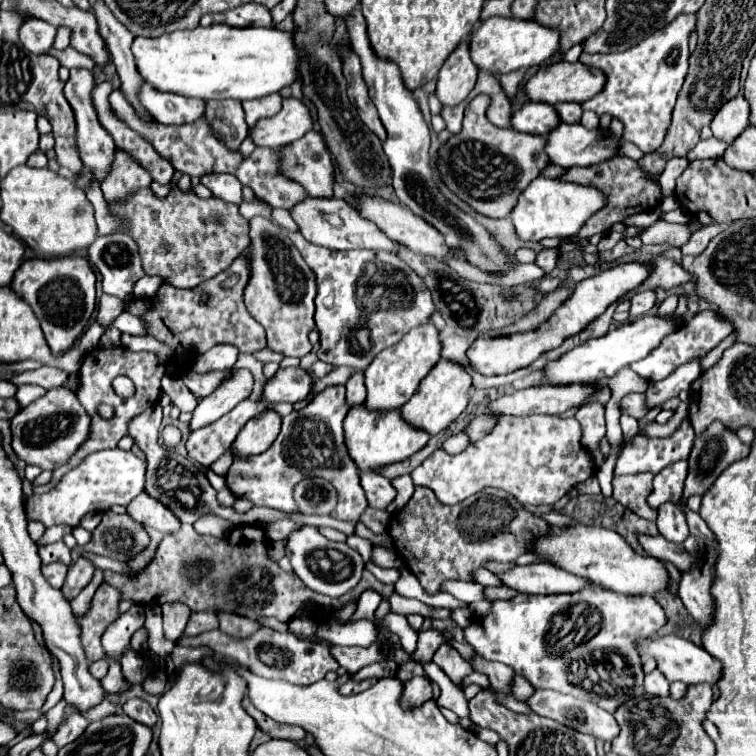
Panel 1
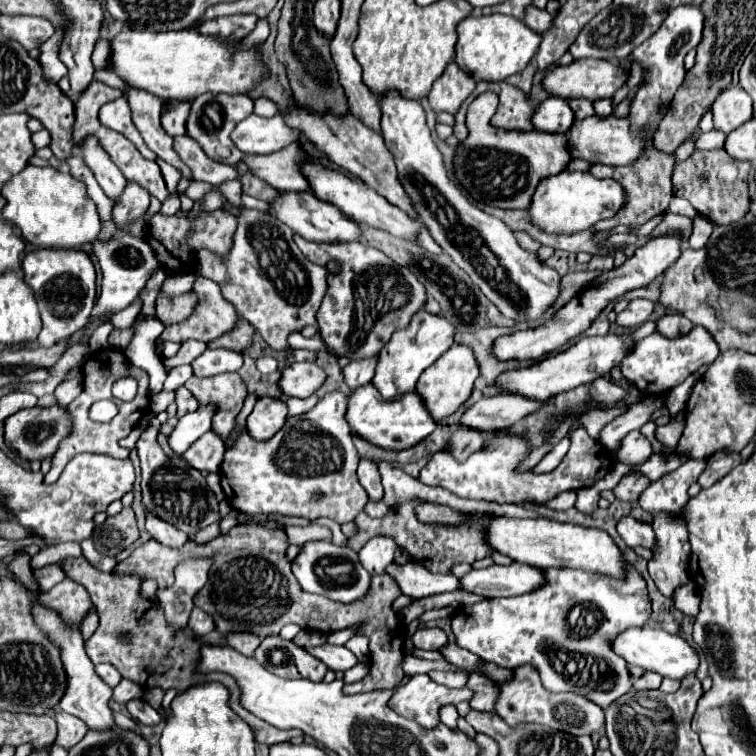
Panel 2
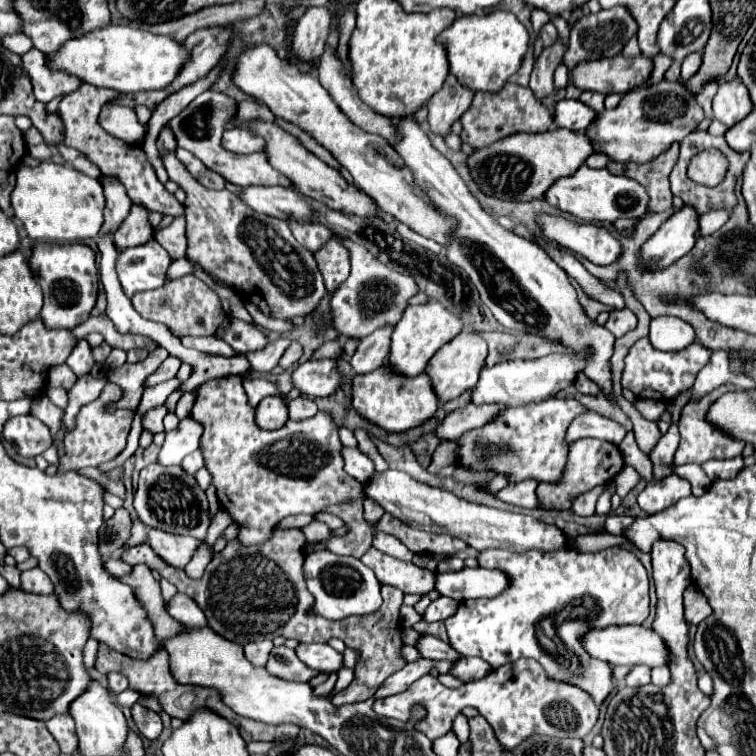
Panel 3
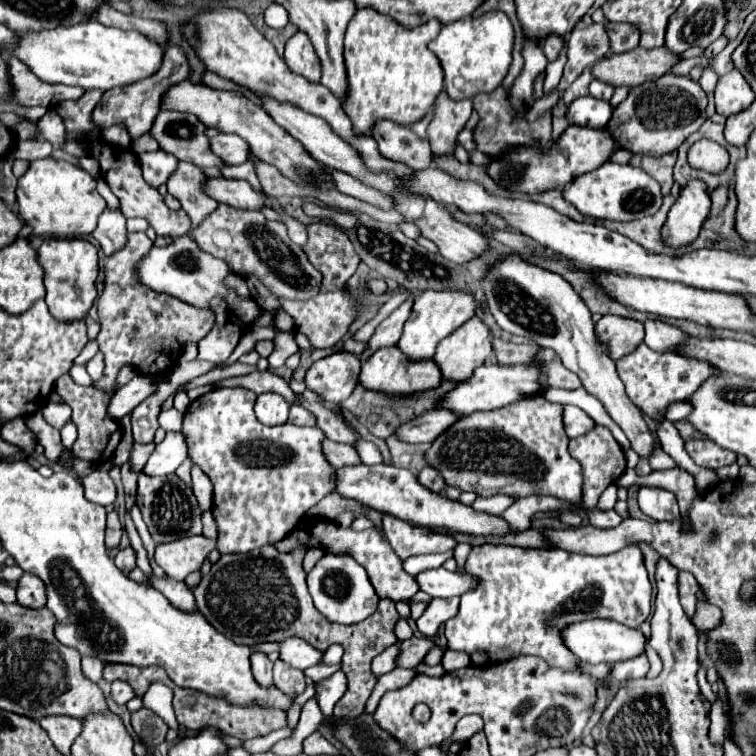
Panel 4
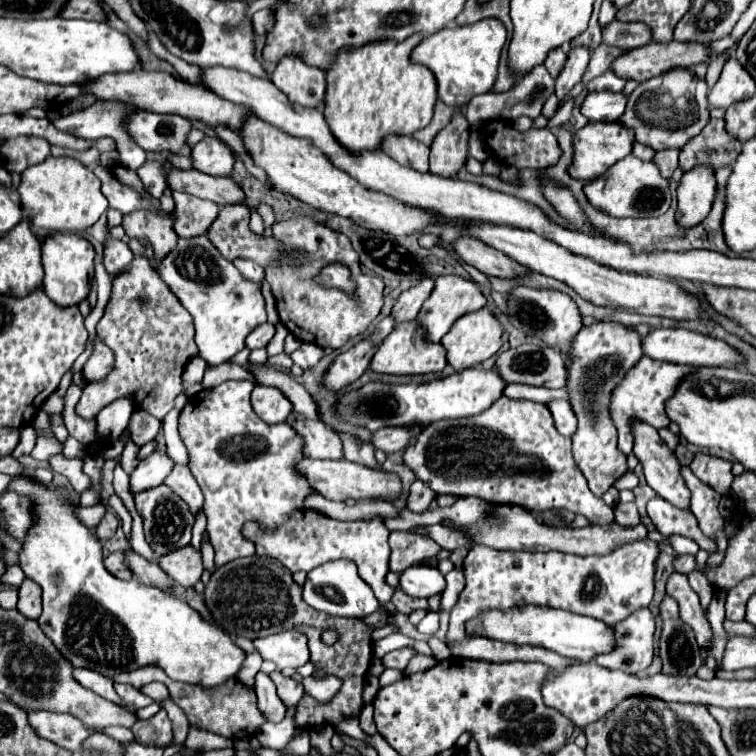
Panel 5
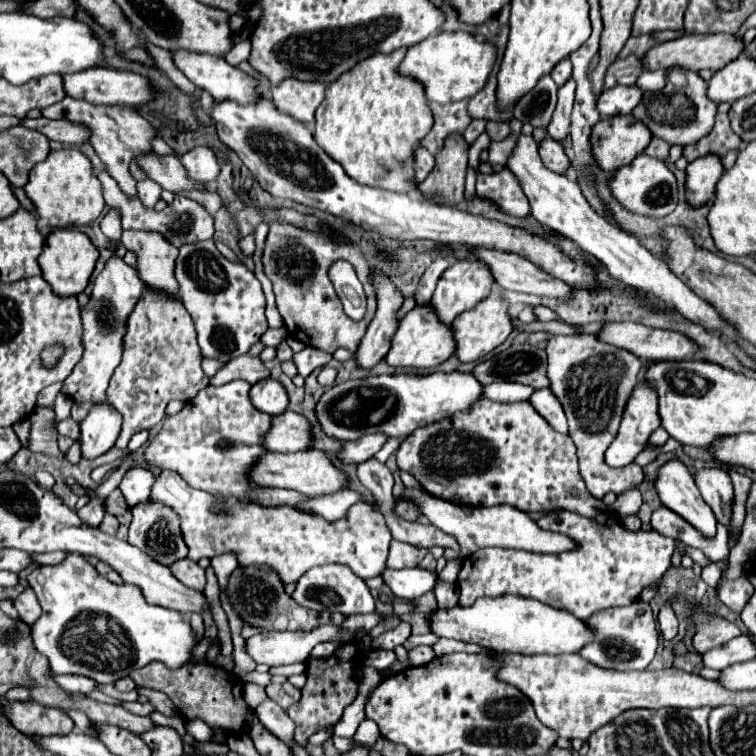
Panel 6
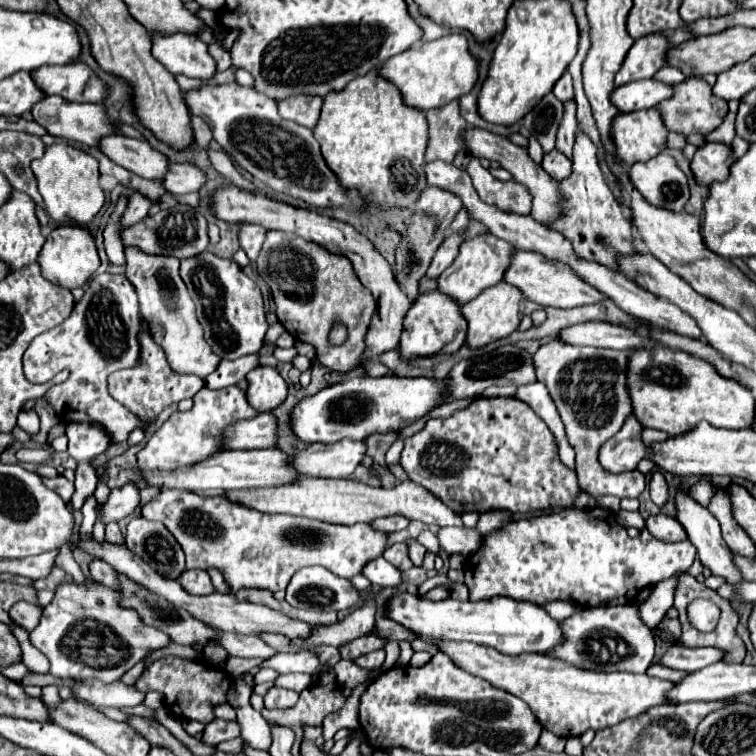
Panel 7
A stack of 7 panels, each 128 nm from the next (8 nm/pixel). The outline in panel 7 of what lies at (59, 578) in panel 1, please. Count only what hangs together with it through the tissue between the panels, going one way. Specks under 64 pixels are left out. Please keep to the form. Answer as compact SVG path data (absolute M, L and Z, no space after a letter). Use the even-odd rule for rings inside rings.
M16 602L10 608L10 620L28 632L36 628L36 624L40 622L40 616L42 616L42 608L28 602Z

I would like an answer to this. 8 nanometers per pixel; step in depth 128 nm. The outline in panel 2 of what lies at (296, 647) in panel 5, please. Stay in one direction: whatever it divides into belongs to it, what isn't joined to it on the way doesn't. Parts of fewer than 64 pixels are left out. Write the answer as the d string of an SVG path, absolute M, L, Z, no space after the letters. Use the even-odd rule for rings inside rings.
M324 644L324 646L318 646L318 648L304 648L304 650L308 654L312 654L316 660L320 660L322 664L326 664L332 672L338 672L338 670L344 672L358 662L356 656L346 646Z

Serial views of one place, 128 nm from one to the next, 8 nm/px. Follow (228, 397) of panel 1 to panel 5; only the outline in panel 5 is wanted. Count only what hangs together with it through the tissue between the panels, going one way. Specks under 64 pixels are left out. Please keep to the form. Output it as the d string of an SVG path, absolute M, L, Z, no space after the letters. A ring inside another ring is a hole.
M152 452L130 474L130 492L136 496L144 490L160 486L164 476L168 476L168 470L172 470L172 464L174 462L164 452Z

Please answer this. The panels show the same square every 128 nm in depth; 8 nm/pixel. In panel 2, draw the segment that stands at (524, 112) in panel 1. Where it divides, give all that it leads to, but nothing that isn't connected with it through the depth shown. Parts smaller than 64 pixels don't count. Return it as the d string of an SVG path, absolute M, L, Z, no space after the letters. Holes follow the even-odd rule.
M552 96L536 108L536 112L532 116L532 122L534 122L536 130L568 132L574 124L574 112L572 112L566 98Z

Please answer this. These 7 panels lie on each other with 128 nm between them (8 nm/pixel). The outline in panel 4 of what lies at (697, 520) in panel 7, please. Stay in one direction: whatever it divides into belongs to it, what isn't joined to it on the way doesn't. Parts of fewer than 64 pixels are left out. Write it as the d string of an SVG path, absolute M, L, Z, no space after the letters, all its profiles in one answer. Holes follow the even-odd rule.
M508 256L482 280L482 290L488 298L488 308L502 330L524 336L538 346L554 348L562 364L580 378L586 392L596 396L606 406L612 420L628 436L632 450L642 458L652 456L656 450L654 434L648 428L642 412L628 400L624 384L616 374L616 364L612 364L608 354L604 354L604 348L600 348L600 342L594 336L594 322L588 306L562 276L526 264L518 256Z

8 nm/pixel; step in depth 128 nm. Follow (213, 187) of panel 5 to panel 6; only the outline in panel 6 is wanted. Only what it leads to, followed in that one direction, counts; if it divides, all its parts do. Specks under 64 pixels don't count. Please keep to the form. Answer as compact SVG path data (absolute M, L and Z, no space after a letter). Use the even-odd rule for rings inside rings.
M150 152L150 154L138 156L136 164L138 168L146 172L150 180L160 184L162 190L176 194L180 190L204 190L206 188L204 184L192 184L192 180L188 180L178 156L158 156Z

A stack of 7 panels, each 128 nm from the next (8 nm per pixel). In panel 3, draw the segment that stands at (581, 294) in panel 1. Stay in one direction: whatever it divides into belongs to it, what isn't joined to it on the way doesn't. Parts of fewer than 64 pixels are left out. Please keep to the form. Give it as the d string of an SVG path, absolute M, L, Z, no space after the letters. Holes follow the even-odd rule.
M682 206L660 226L648 244L644 244L644 260L654 260L660 268L676 262L694 246L696 232L698 212L692 206Z

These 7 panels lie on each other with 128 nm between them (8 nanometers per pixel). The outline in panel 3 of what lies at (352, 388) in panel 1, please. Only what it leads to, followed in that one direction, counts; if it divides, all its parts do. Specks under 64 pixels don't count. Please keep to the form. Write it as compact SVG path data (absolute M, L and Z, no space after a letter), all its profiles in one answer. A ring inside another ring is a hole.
M382 326L358 344L354 356L350 358L350 366L352 366L354 374L372 372L372 370L380 368L380 364L384 364L384 360L388 358L388 352L390 352L392 332L394 332L394 326Z

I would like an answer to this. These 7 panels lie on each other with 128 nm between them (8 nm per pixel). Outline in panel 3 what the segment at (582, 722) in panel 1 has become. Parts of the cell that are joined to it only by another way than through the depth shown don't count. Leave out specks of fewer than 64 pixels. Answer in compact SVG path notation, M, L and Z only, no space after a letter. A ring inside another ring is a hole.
M520 658L512 664L504 664L480 680L462 684L460 688L446 688L438 678L426 674L416 680L408 690L376 700L374 710L380 716L396 718L402 722L410 720L410 708L414 704L424 704L428 718L414 724L414 728L426 734L430 740L436 740L452 730L452 722L466 706L474 706L480 716L492 726L494 736L502 750L514 750L518 744L530 736L552 736L552 738L584 738L598 720L598 706L592 696L578 686L550 678L544 668L530 658Z

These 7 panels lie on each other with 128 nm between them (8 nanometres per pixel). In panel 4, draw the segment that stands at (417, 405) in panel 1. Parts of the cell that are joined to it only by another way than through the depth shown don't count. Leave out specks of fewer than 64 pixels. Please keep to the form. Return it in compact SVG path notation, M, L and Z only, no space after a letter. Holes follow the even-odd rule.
M472 316L462 328L456 328L452 336L446 336L440 342L434 360L440 366L444 378L460 382L466 380L466 376L472 376L474 368L482 366L490 352L492 334L478 316Z

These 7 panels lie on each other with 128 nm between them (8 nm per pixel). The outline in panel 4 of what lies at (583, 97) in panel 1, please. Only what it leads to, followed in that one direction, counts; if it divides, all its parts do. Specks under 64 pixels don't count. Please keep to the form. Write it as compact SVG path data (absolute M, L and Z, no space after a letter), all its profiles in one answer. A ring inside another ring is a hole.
M666 46L660 48L634 48L624 54L610 54L596 62L594 78L614 86L640 86L652 82L672 70L680 62L680 54L674 54Z

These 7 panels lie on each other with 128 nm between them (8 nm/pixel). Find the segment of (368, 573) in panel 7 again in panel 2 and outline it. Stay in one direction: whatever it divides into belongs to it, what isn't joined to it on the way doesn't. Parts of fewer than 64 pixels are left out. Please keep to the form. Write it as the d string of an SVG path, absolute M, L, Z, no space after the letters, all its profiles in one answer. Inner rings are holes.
M512 562L508 566L492 564L484 570L470 570L460 578L460 590L478 594L482 598L520 596L540 588L542 584L542 572L520 562Z

